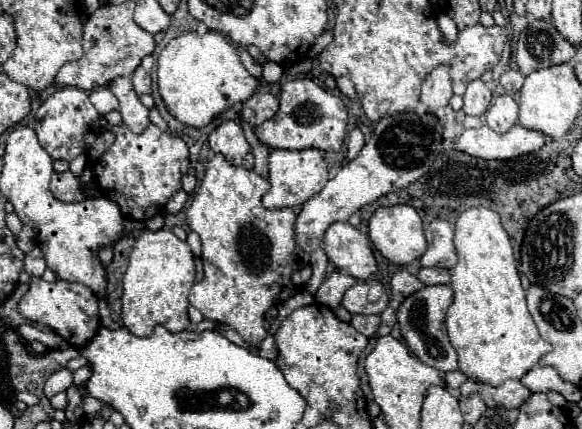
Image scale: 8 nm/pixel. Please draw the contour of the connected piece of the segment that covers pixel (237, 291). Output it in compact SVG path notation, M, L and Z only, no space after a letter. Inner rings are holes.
M212 154L208 158L208 168L202 178L202 184L186 210L190 228L202 240L202 262L204 262L204 280L194 284L190 290L190 304L198 308L206 320L222 322L234 328L244 342L260 346L266 338L264 314L270 306L278 306L288 300L296 286L290 282L292 272L308 264L308 254L302 252L294 242L294 220L296 212L292 208L266 210L260 202L262 194L270 188L268 180L258 176L254 170L230 164L222 154Z

